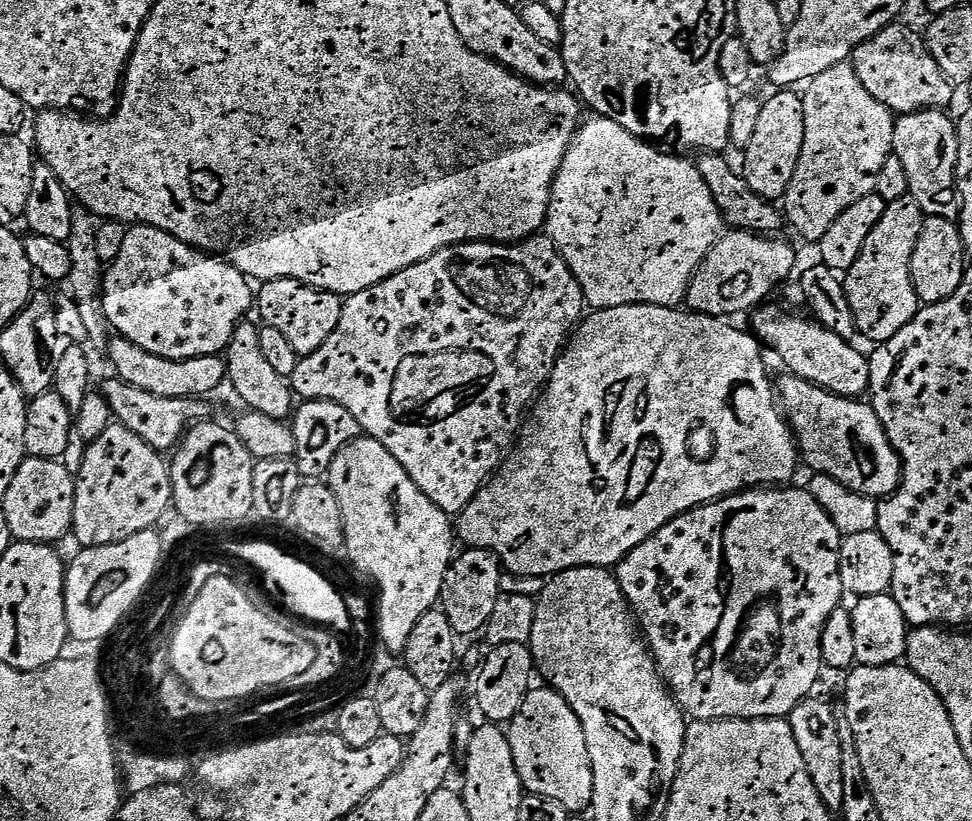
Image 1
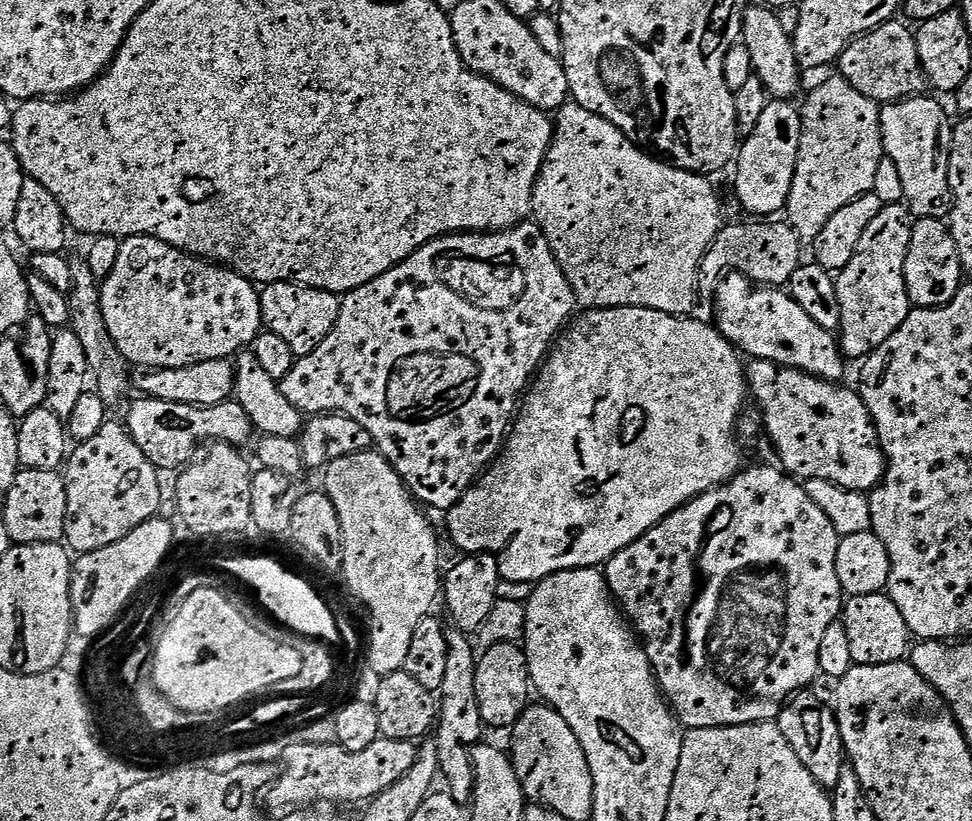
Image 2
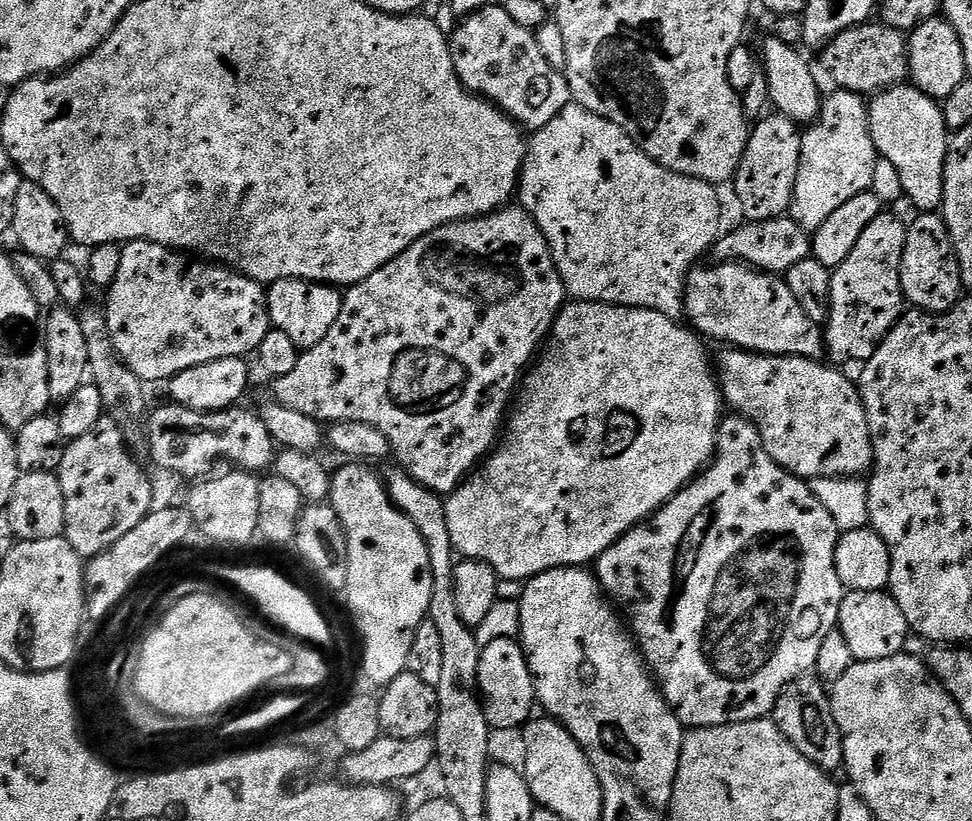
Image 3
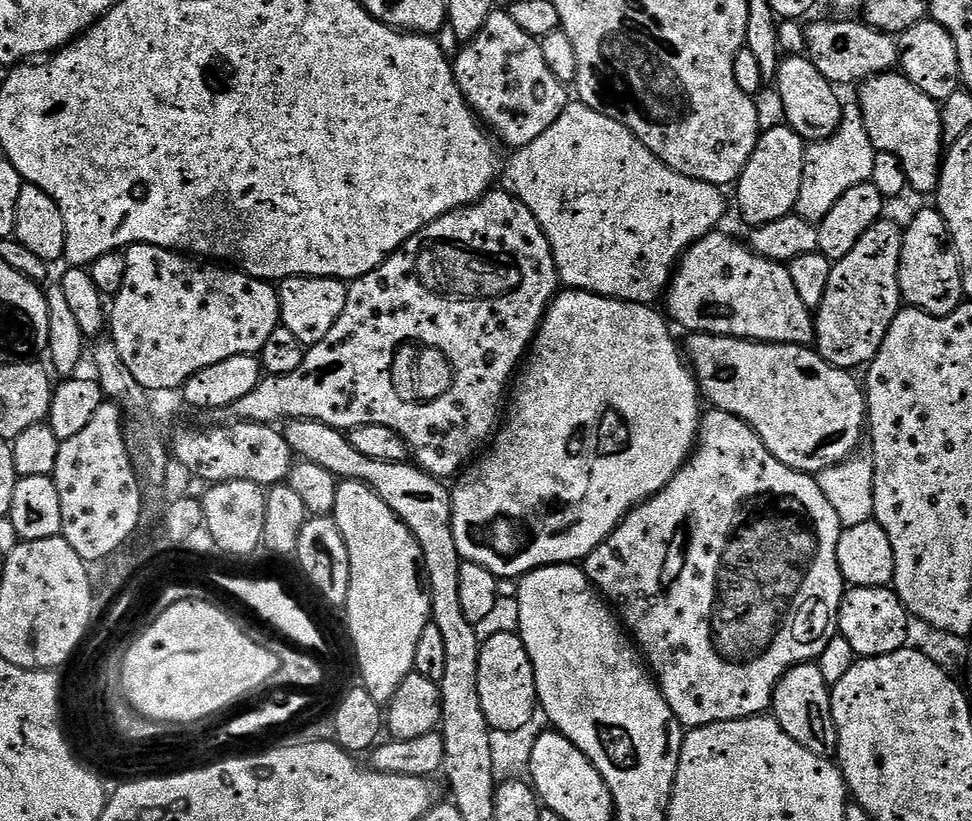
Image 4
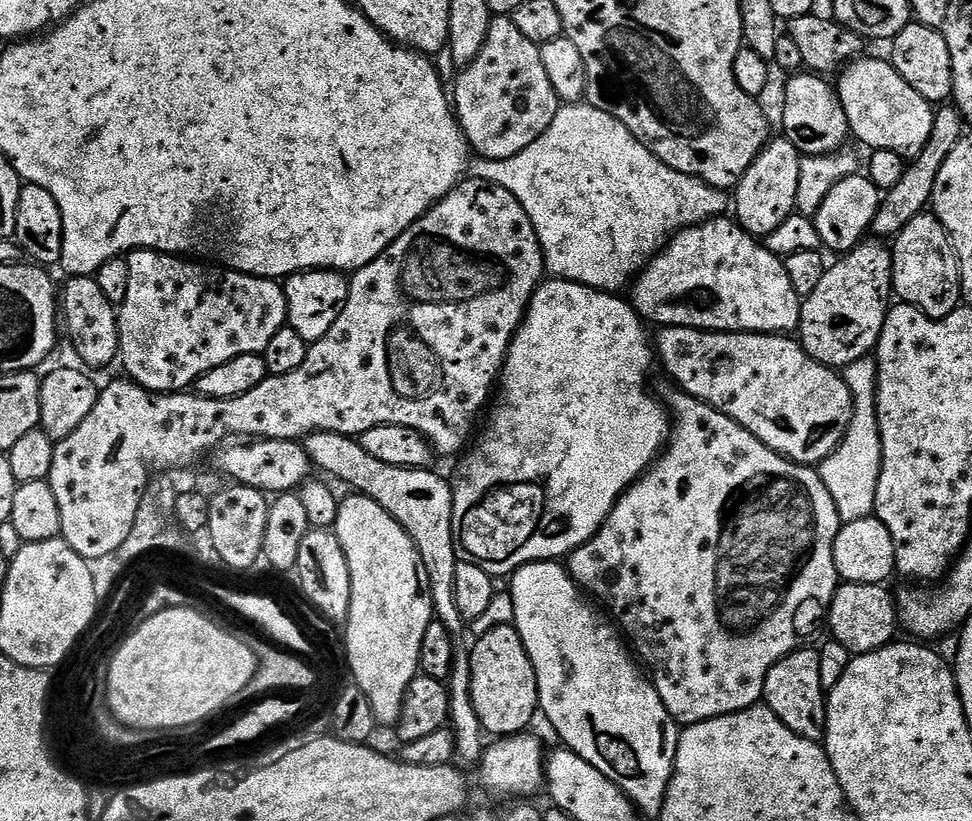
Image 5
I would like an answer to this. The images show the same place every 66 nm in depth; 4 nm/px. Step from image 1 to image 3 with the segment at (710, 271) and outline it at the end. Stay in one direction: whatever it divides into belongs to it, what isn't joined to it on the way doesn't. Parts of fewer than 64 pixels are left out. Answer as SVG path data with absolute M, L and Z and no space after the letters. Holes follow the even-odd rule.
M788 215L775 216L772 220L740 222L733 232L725 231L714 245L715 259L720 262L739 262L762 272L787 274L798 262L812 256L812 238L806 229Z

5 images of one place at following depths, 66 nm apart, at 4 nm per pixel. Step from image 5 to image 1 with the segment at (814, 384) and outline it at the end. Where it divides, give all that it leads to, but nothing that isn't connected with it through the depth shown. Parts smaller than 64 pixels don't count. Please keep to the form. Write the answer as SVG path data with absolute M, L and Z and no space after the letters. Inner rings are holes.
M784 374L778 380L778 404L792 429L799 459L803 463L805 460L813 473L828 476L858 494L873 498L887 498L899 487L900 456L892 449L871 403L827 392L802 378Z

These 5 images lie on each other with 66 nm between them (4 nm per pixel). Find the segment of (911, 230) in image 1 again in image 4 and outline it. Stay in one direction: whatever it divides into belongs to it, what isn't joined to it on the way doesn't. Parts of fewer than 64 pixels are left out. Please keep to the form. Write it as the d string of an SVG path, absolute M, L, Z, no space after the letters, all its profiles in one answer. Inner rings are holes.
M881 218L854 242L854 250L832 265L832 273L824 286L824 293L814 312L814 347L821 358L839 368L863 369L871 364L888 333L888 327L902 307L900 283L897 272L900 269L901 225L889 218Z

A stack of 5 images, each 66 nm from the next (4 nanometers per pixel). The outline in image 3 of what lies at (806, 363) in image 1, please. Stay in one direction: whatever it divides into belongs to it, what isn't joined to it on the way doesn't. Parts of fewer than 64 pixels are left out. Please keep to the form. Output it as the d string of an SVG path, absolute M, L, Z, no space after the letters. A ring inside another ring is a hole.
M739 262L711 263L705 268L693 268L684 284L684 316L701 337L767 356L820 360L825 355L821 325L815 324L806 310L798 306L787 279Z

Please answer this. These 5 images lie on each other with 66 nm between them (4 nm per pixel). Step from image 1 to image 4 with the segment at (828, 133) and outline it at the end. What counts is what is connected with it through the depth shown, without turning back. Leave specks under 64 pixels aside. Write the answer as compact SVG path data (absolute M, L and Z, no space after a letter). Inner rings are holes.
M847 109L844 116L833 135L815 141L805 149L803 178L794 209L804 220L818 222L846 190L867 183L873 174L876 151L869 142L863 121L855 109Z

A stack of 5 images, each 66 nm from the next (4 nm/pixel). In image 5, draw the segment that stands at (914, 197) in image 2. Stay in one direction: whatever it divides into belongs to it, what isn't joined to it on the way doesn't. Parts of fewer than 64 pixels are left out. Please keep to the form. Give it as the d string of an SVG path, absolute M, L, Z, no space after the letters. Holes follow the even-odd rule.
M869 54L844 65L839 73L840 81L835 81L836 95L848 119L848 131L857 136L868 150L890 150L919 157L928 145L932 133L932 123L936 120L933 105L922 94L894 70L887 60L875 60Z

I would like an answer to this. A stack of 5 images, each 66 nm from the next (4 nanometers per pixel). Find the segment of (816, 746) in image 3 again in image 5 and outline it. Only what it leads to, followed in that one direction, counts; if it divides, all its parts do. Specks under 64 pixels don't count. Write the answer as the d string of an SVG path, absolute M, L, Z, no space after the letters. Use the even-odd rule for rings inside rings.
M811 646L797 648L776 663L764 679L762 700L785 726L794 730L794 734L807 740L823 741L826 689L820 681L819 651Z

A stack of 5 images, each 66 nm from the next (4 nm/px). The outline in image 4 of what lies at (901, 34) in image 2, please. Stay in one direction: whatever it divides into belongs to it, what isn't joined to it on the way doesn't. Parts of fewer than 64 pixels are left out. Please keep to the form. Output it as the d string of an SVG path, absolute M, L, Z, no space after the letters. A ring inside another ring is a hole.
M816 20L804 32L806 55L832 85L863 82L880 72L891 72L898 64L898 44L887 32L880 32L856 20Z

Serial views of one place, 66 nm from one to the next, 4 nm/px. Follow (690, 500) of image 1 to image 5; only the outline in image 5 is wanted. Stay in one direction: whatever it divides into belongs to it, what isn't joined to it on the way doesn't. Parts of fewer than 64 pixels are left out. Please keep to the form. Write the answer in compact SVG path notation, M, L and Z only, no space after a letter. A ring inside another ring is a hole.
M548 278L541 282L536 288L536 292L532 296L532 300L528 303L528 311L524 313L524 319L520 322L520 329L518 329L515 334L512 335L512 341L508 347L508 356L504 359L504 366L500 370L500 375L498 377L498 391L494 396L494 403L491 405L490 411L487 413L488 416L488 429L480 436L480 441L476 445L473 443L471 445L470 451L463 457L464 461L460 464L460 469L456 472L456 480L451 481L452 492L453 492L453 538L457 545L462 549L462 556L467 563L477 564L482 570L486 570L491 574L493 578L504 578L511 577L514 572L516 572L524 564L536 563L539 560L552 560L559 561L561 558L567 558L572 555L575 548L581 548L584 543L587 542L594 533L600 529L602 522L610 514L610 510L615 506L617 500L619 500L620 495L629 488L635 480L640 479L649 468L652 467L652 461L656 459L658 453L665 447L666 441L670 436L670 416L666 411L665 405L661 403L659 399L656 400L654 397L648 393L648 388L644 383L648 380L648 371L652 368L652 360L654 364L654 348L650 343L650 332L648 332L644 327L646 327L645 321L641 316L638 315L635 308L632 307L631 303L627 299L619 300L621 297L619 295L613 294L611 292L605 292L599 288L587 288L581 284L575 284L569 280L562 280L559 278Z

